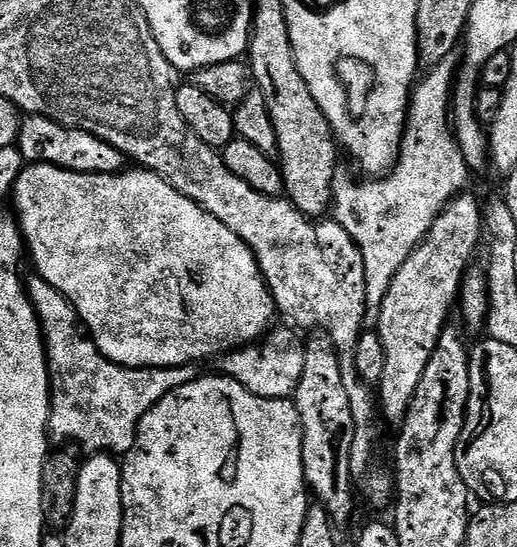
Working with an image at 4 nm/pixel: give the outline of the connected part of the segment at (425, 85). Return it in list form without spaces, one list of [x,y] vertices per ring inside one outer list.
[[[449,56],[435,63],[429,69],[432,71],[415,83],[396,165],[379,180],[340,180],[332,188],[331,213],[362,252],[366,276],[365,307],[372,312],[379,311],[398,268],[406,264],[410,253],[408,242],[419,243],[440,214],[440,186],[464,186],[470,177],[450,121],[458,73],[458,62],[456,66],[454,59]]]

